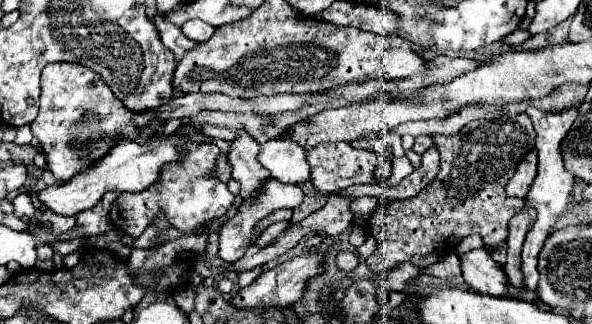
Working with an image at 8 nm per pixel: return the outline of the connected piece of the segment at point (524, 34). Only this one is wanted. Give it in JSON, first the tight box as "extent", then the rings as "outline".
{"extent":[502,30,530,46],"outline":[[[516,30],[516,32],[512,32],[512,34],[508,34],[502,42],[504,44],[508,44],[508,46],[520,46],[524,40],[528,40],[530,38],[530,32],[528,30]]]}

